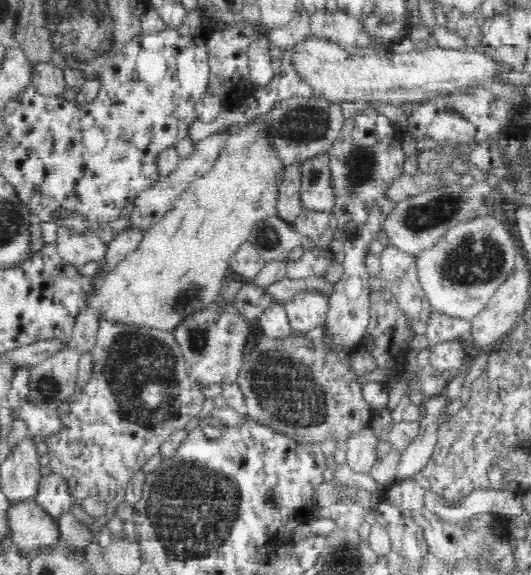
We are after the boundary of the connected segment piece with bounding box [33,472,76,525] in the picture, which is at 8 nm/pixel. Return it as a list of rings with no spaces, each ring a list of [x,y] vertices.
[[[44,472],[38,482],[35,500],[58,525],[58,519],[64,514],[76,509],[74,499],[70,496],[67,484],[58,474]]]

